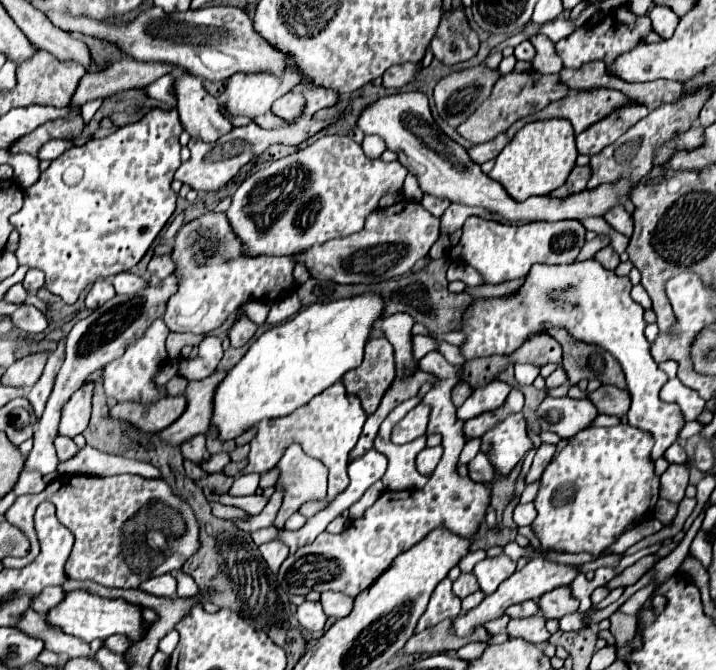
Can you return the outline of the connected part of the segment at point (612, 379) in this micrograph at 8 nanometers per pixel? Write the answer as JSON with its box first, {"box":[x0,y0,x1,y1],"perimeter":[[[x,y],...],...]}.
{"box":[549,328,627,388],"perimeter":[[[549,328],[551,334],[563,348],[561,366],[567,374],[569,384],[577,384],[579,380],[601,380],[603,384],[613,384],[617,388],[627,388],[621,364],[603,348],[593,344],[577,342],[565,328]]]}

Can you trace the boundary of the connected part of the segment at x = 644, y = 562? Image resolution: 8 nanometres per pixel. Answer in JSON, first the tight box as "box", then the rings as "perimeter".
{"box":[607,556,655,590],"perimeter":[[[645,556],[645,558],[641,558],[639,562],[635,562],[633,566],[629,566],[629,568],[625,568],[619,576],[615,576],[609,584],[607,584],[607,588],[609,590],[613,590],[613,588],[627,588],[627,586],[631,586],[631,584],[635,584],[651,566],[655,564],[655,556]]]}

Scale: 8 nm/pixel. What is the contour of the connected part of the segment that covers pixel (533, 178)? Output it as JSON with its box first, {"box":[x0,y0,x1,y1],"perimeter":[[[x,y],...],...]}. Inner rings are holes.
{"box":[489,118,577,202],"perimeter":[[[563,118],[531,122],[521,128],[515,138],[501,150],[501,154],[495,158],[495,166],[489,176],[497,180],[511,198],[523,202],[529,196],[545,196],[551,190],[563,186],[569,170],[575,166],[575,158],[577,148],[571,122]]]}

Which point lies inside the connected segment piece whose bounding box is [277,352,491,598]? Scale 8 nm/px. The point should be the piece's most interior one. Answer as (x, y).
(350, 562)

